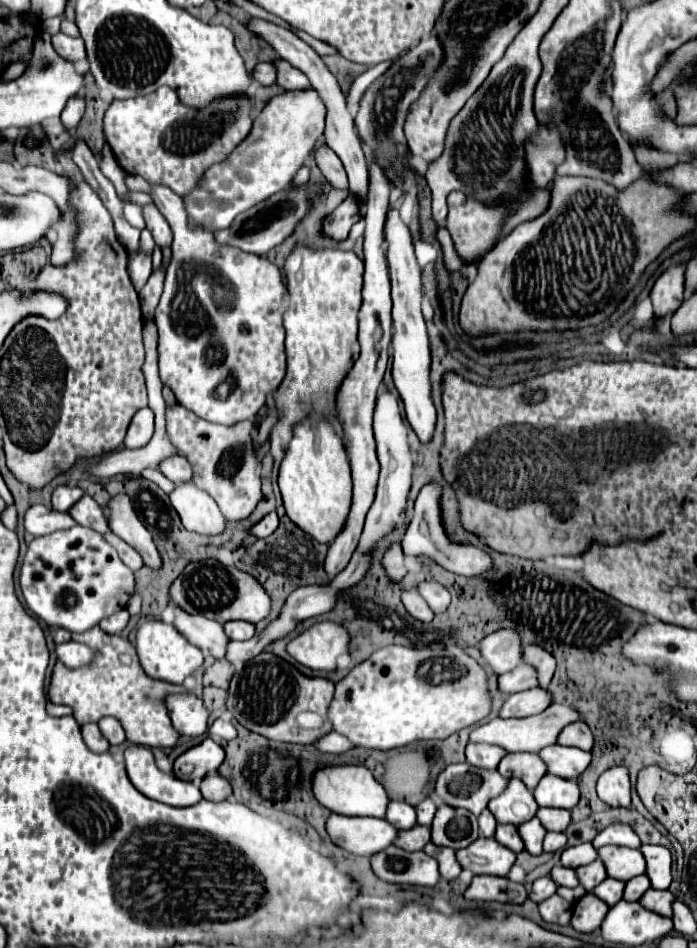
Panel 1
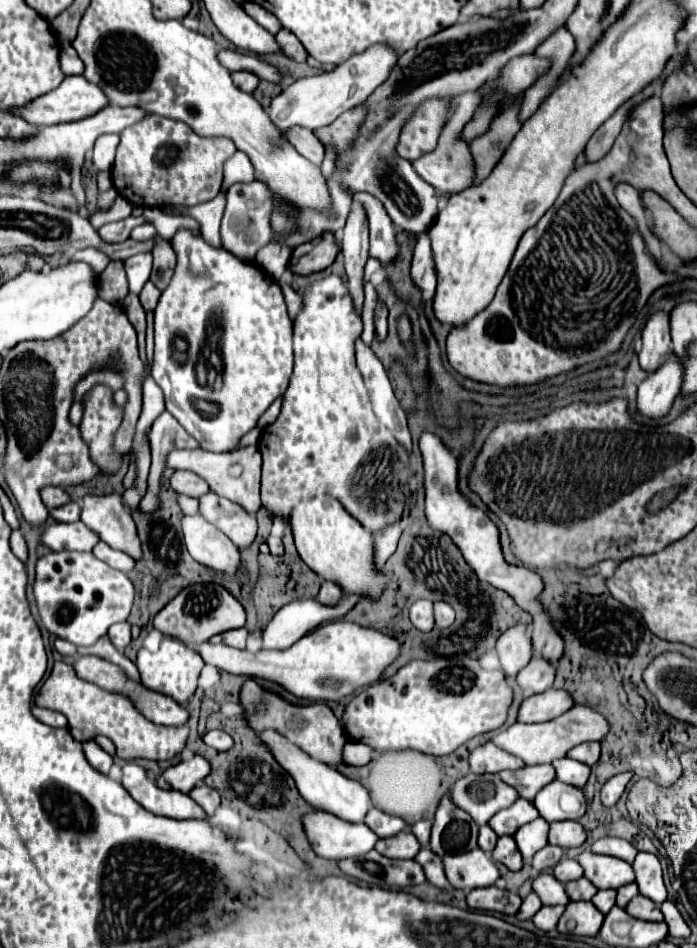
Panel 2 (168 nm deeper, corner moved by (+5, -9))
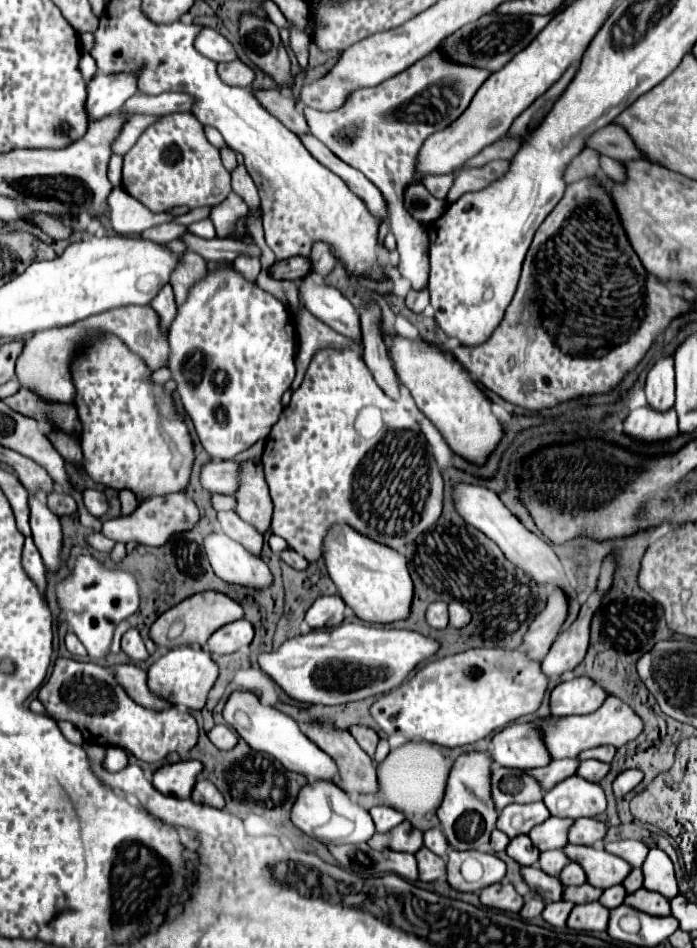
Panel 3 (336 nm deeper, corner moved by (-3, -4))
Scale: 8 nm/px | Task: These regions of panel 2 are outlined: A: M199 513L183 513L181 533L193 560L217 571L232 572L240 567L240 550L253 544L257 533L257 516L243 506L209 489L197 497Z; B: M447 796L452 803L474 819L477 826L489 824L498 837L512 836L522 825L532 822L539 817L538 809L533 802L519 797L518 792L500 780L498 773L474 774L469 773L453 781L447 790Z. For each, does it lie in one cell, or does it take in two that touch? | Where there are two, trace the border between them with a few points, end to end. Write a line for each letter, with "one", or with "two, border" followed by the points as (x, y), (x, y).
A: two, border (198, 513), (213, 523), (240, 549)
B: two, border (518, 796), (511, 804), (500, 809), (488, 823)

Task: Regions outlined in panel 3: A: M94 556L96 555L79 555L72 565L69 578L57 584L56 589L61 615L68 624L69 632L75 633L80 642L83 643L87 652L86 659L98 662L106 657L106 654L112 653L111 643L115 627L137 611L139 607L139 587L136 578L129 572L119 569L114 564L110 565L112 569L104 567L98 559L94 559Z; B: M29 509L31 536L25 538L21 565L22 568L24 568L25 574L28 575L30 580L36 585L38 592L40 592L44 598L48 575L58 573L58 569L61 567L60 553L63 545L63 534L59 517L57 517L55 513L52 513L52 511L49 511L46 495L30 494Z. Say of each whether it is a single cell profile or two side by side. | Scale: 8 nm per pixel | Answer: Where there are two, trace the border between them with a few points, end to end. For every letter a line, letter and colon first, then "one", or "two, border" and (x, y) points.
A: one
B: two, border (31, 536), (40, 555), (48, 574)

